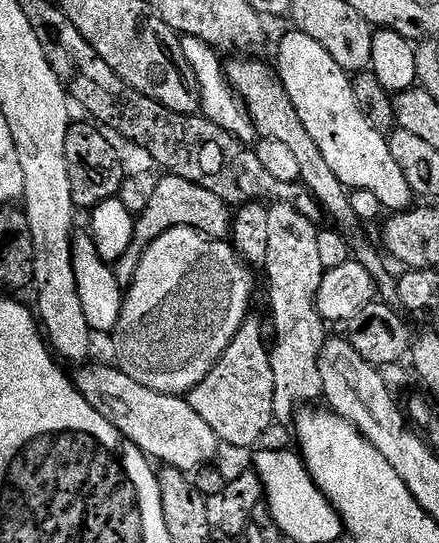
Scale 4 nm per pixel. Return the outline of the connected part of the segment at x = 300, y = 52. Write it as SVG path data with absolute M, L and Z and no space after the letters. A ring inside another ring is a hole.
M289 29L281 37L274 67L294 109L298 109L298 117L302 117L302 125L306 125L306 133L314 137L314 145L322 149L326 165L334 169L334 177L352 191L367 189L375 193L385 212L397 213L411 208L414 196L410 181L406 181L402 169L398 169L398 161L394 161L390 153L387 138L362 117L358 101L354 101L349 72L343 71L338 61L334 61L314 37L306 37L306 33L295 29Z

